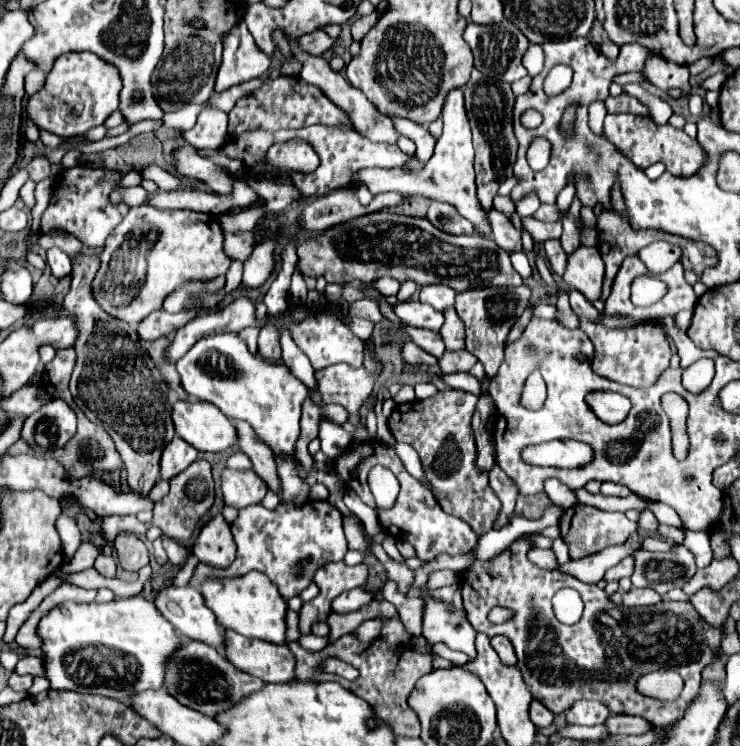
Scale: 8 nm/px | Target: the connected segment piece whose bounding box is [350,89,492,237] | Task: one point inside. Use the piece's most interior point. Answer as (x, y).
(448, 176)

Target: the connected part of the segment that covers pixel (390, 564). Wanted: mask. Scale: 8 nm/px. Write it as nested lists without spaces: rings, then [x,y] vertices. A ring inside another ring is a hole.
[[[364,533],[364,537],[366,537],[366,541],[368,541],[368,545],[370,545],[372,553],[382,561],[382,565],[384,565],[384,569],[386,569],[388,579],[396,581],[398,591],[400,591],[400,593],[404,593],[406,589],[410,589],[410,585],[412,585],[412,571],[410,571],[408,567],[404,567],[404,565],[400,565],[400,563],[392,561],[392,559],[386,555],[386,551],[384,551],[378,543],[372,543],[372,539],[370,539],[366,533]]]

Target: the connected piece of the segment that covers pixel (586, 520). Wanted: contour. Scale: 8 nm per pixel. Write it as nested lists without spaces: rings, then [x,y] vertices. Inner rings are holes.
[[[584,505],[584,515],[566,515],[560,519],[560,535],[564,543],[570,547],[570,559],[582,559],[586,555],[594,555],[606,547],[624,543],[632,531],[636,531],[638,525],[630,521],[624,513],[608,513],[600,511],[596,507]]]

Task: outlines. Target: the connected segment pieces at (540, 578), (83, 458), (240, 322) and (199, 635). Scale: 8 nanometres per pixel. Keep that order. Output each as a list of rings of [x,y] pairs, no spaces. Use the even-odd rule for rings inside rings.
[[[518,539],[508,547],[508,551],[500,553],[492,561],[486,561],[486,563],[476,561],[476,565],[470,567],[462,579],[462,597],[464,597],[468,621],[472,623],[472,627],[476,631],[486,633],[488,637],[506,635],[512,641],[514,651],[518,655],[518,667],[520,667],[524,681],[530,687],[534,699],[542,701],[554,715],[570,709],[572,703],[578,699],[594,699],[594,701],[604,703],[610,713],[628,713],[628,715],[648,717],[648,721],[654,721],[654,725],[660,729],[670,729],[678,719],[682,719],[684,711],[698,697],[702,669],[706,665],[710,665],[720,651],[720,641],[724,637],[724,629],[710,627],[704,619],[700,619],[698,611],[694,609],[694,605],[690,601],[664,599],[658,605],[650,605],[650,607],[616,605],[596,585],[582,583],[562,571],[542,571],[536,565],[528,563],[528,559],[526,559],[528,549],[530,549],[530,543],[524,539]],[[562,587],[572,587],[582,595],[584,615],[576,625],[562,625],[552,611],[550,601],[552,601],[554,593]],[[494,605],[512,609],[516,613],[514,619],[510,619],[502,625],[490,623],[488,611]],[[664,667],[678,671],[678,675],[684,679],[684,691],[682,691],[680,699],[672,701],[672,703],[644,697],[634,687],[634,683],[640,675],[656,671],[656,669],[664,669]]]
[[[82,409],[78,415],[78,431],[76,435],[62,447],[50,453],[72,479],[88,477],[92,473],[112,473],[114,467],[122,467],[120,453],[114,447],[114,441],[108,439],[108,433],[88,421]]]
[[[242,295],[242,297],[234,299],[230,305],[216,309],[216,311],[202,313],[200,317],[194,317],[184,327],[180,327],[172,339],[172,345],[166,351],[166,357],[174,363],[184,353],[188,353],[188,349],[198,339],[202,339],[204,335],[224,333],[224,331],[236,331],[238,333],[240,329],[244,329],[248,325],[262,327],[264,321],[256,321],[254,303],[250,301],[248,295]]]
[[[166,585],[164,589],[158,591],[156,595],[156,607],[160,609],[160,613],[178,629],[180,635],[192,639],[192,641],[200,641],[200,643],[206,643],[214,649],[218,649],[220,653],[224,651],[224,645],[226,645],[226,639],[224,639],[224,627],[220,627],[216,615],[206,607],[204,603],[204,597],[198,589],[194,587],[174,587],[174,585]]]

